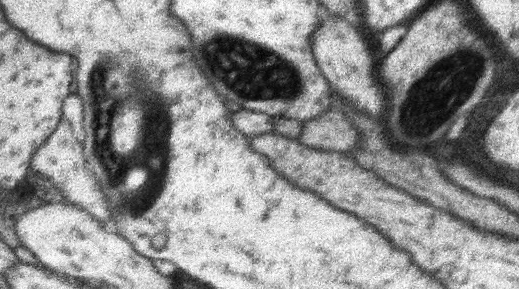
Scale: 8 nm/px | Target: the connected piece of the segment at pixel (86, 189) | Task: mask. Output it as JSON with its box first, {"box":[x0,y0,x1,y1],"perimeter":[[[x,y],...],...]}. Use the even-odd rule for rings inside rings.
{"box":[31,123,110,222],"perimeter":[[[59,123],[59,131],[54,131],[43,145],[36,151],[31,161],[32,170],[53,180],[55,186],[61,191],[66,202],[79,206],[89,212],[98,222],[108,222],[110,217],[106,200],[95,181],[95,175],[87,169],[87,161],[83,155],[82,143],[73,137],[71,125]]]}

